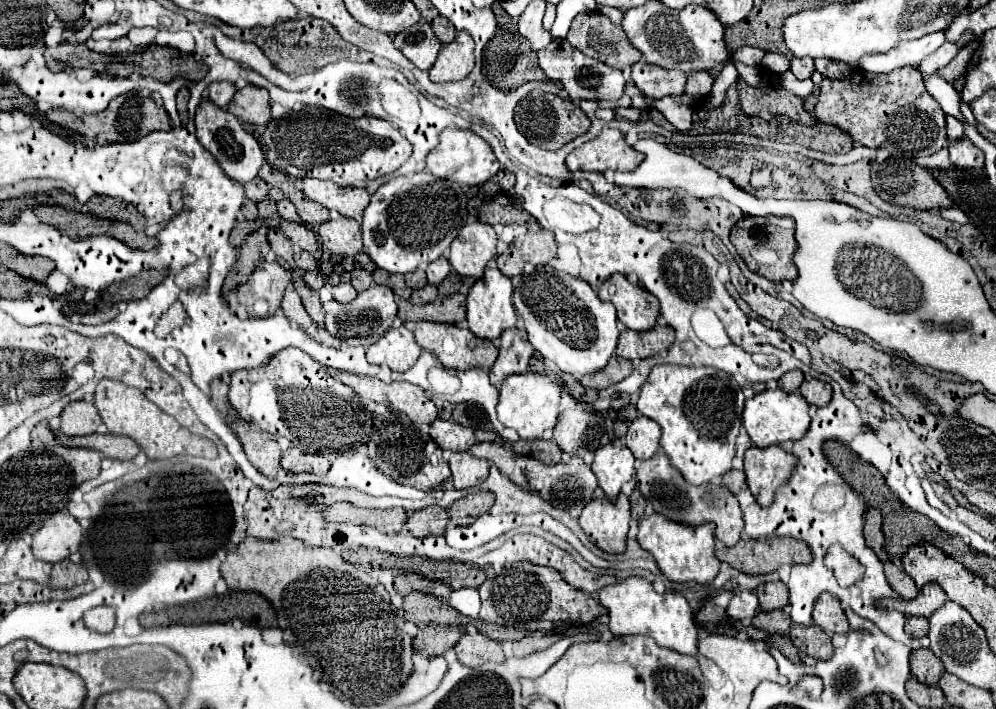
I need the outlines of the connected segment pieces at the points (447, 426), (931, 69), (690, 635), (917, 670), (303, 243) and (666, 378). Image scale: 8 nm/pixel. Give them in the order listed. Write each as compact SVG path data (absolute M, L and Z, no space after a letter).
M436 419L430 425L430 437L436 441L440 449L448 449L448 451L468 451L474 443L478 443L472 429L442 419Z
M946 41L944 47L940 47L940 49L934 51L932 55L928 55L928 59L924 59L922 69L924 69L928 75L930 75L930 73L936 73L938 69L946 67L946 65L956 57L956 53L958 53L958 45Z
M630 577L620 583L608 585L600 591L600 603L608 609L610 631L616 637L622 635L648 635L660 647L672 649L682 655L698 655L698 627L694 613L682 593L658 595L650 581L640 577Z
M916 649L910 657L912 675L924 685L938 685L944 667L942 661L930 649Z
M280 221L280 229L284 231L284 235L300 249L308 251L308 253L316 253L318 251L318 241L316 241L316 235L306 227L306 225L300 225L300 223L294 223L294 221Z
M656 365L642 385L636 407L640 415L660 425L660 445L688 483L714 483L732 469L736 437L742 427L744 395L742 387L728 373L714 367Z

